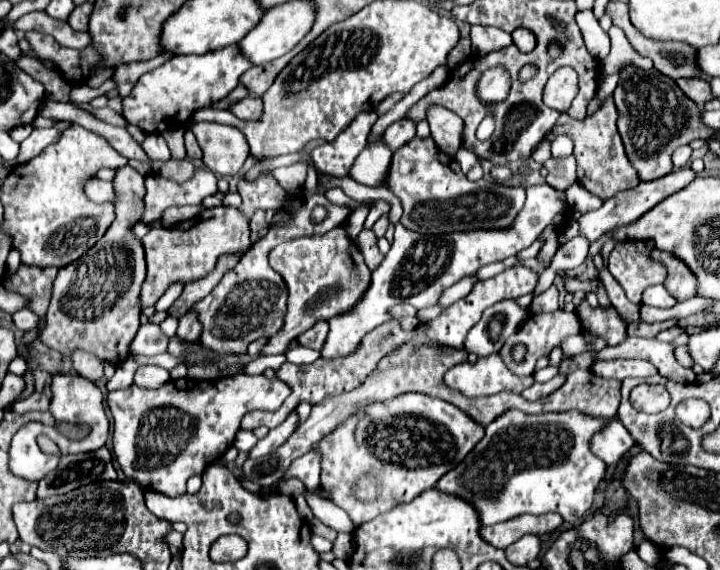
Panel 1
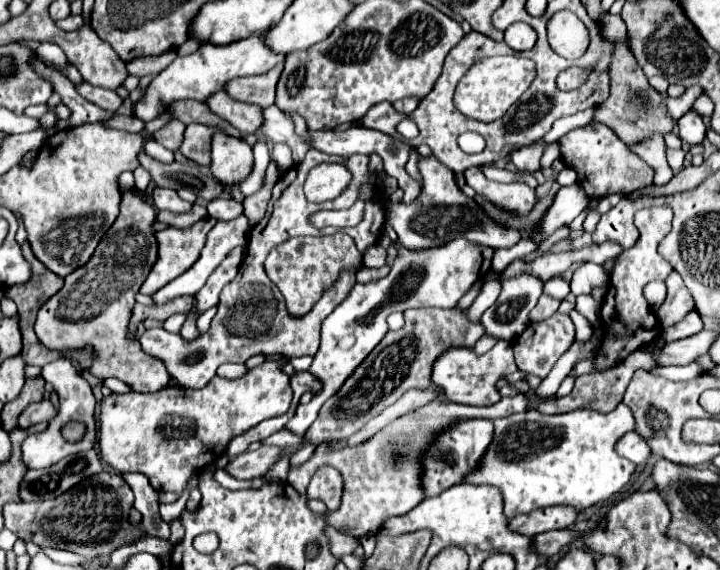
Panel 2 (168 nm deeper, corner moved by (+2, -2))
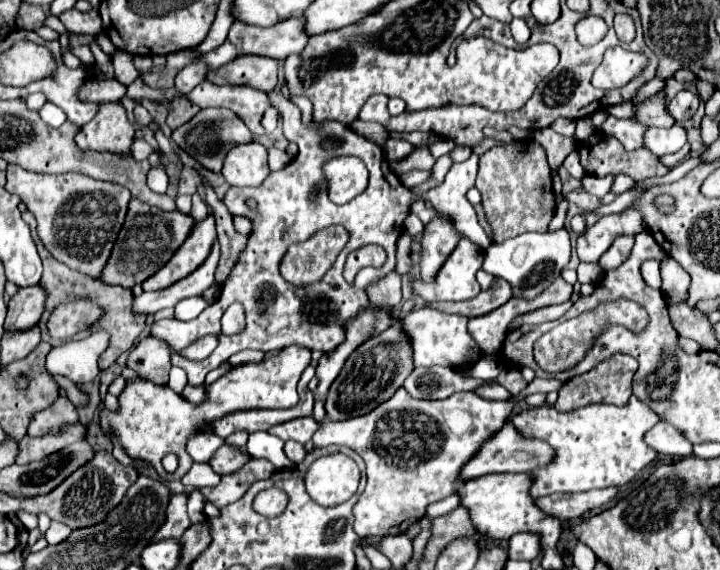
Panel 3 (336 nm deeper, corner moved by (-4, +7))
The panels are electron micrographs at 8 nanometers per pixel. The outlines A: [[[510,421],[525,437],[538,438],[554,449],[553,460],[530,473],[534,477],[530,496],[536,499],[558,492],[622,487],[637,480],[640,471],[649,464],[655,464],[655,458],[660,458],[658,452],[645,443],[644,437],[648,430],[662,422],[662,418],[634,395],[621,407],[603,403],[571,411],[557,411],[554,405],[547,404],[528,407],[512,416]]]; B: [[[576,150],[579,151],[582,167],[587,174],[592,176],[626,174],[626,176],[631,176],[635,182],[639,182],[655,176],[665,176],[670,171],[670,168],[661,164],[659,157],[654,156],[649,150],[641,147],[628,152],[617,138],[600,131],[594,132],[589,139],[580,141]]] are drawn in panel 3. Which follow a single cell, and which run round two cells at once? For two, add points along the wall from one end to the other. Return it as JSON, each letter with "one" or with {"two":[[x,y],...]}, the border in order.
{"A":"one","B":"one"}

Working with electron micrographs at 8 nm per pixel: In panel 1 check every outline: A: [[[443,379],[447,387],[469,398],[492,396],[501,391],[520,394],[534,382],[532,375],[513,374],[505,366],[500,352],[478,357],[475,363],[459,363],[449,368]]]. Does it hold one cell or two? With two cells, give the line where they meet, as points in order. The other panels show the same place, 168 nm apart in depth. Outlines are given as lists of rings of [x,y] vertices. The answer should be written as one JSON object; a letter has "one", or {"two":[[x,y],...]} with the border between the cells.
{"A":"one"}

